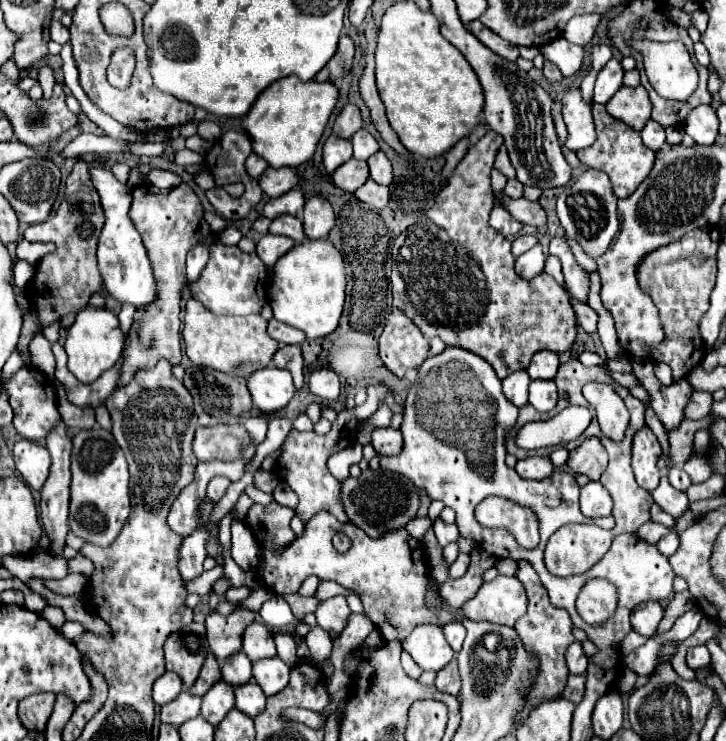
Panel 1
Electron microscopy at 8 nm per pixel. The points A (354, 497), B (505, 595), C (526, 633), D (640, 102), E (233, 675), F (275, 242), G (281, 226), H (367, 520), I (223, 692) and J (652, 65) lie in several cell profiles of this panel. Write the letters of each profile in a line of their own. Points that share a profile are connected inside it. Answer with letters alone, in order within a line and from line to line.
A H
B
C
D
E
F
G
I
J

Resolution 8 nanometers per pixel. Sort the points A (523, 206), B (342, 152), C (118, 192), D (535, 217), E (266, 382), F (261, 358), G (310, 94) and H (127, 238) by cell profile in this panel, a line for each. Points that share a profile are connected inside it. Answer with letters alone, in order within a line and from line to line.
A D
B
C H
E
F
G

